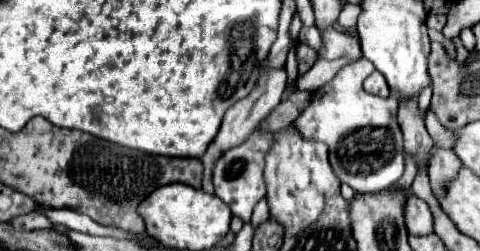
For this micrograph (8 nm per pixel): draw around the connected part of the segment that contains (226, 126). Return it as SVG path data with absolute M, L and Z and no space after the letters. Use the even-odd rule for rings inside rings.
M273 72L273 76L265 76L265 80L261 80L261 88L255 88L247 98L239 100L237 104L233 104L233 106L225 112L223 124L221 124L221 128L219 128L215 140L209 144L207 152L201 156L201 162L203 162L203 166L205 166L205 170L203 170L203 190L205 190L207 194L213 192L211 174L213 174L215 160L217 160L223 152L227 152L229 148L241 144L241 142L245 140L245 136L249 136L249 132L253 132L253 126L257 126L257 124L281 102L281 94L283 94L283 90L285 90L285 80L287 80L285 72Z

